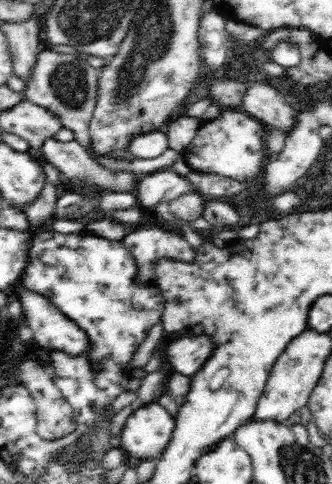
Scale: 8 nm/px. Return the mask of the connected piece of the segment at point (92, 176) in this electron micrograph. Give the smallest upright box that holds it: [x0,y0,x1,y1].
[36,137,142,192]

